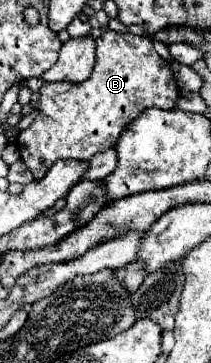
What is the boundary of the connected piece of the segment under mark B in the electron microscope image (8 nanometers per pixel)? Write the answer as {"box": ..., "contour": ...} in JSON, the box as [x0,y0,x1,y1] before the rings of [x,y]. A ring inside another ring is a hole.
{"box":[16,27,180,179],"contour":[[[108,27],[96,39],[96,65],[82,83],[44,83],[40,87],[40,113],[34,123],[18,133],[16,145],[34,179],[42,179],[58,159],[90,161],[96,153],[116,145],[122,131],[144,109],[174,109],[180,91],[172,67],[154,51],[150,37],[130,31],[116,33]]]}

